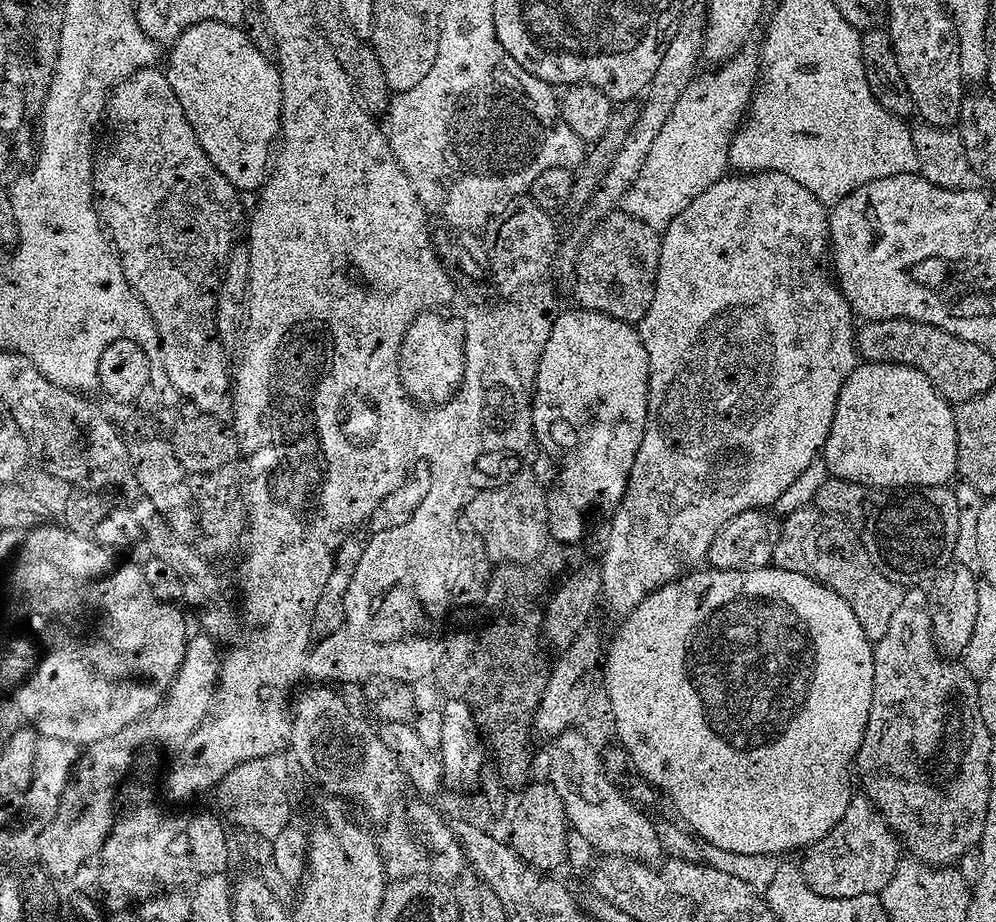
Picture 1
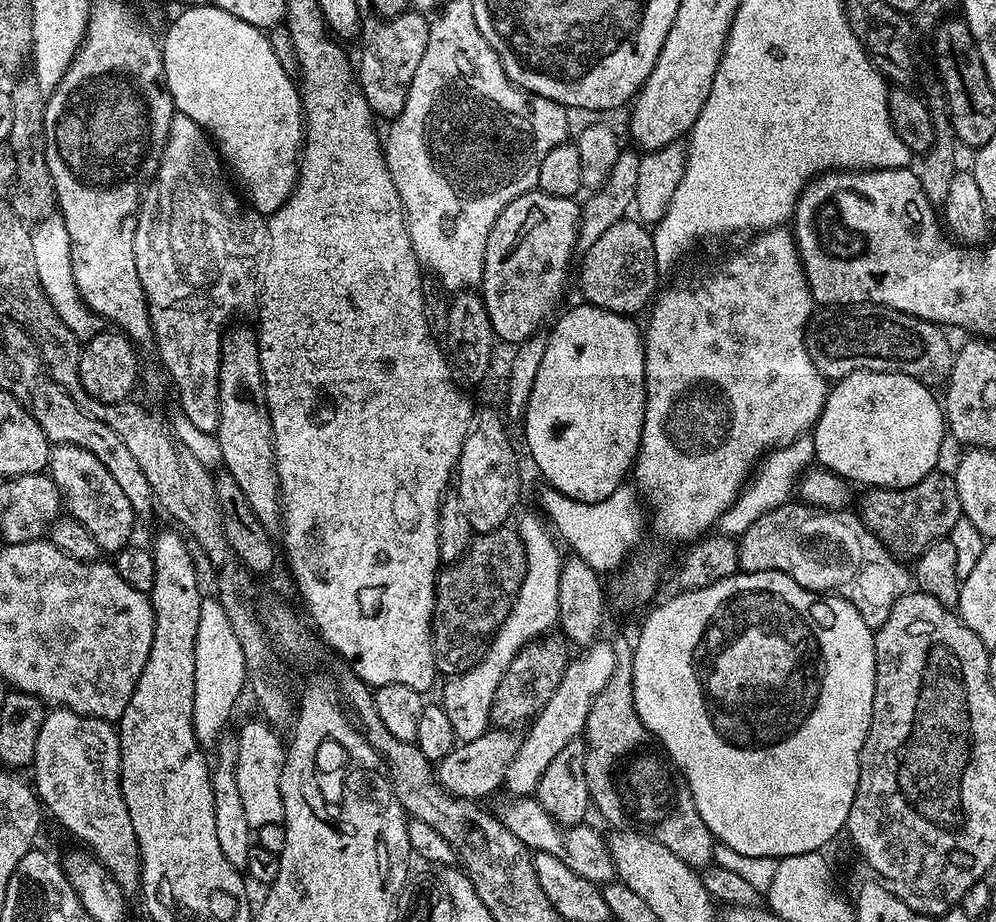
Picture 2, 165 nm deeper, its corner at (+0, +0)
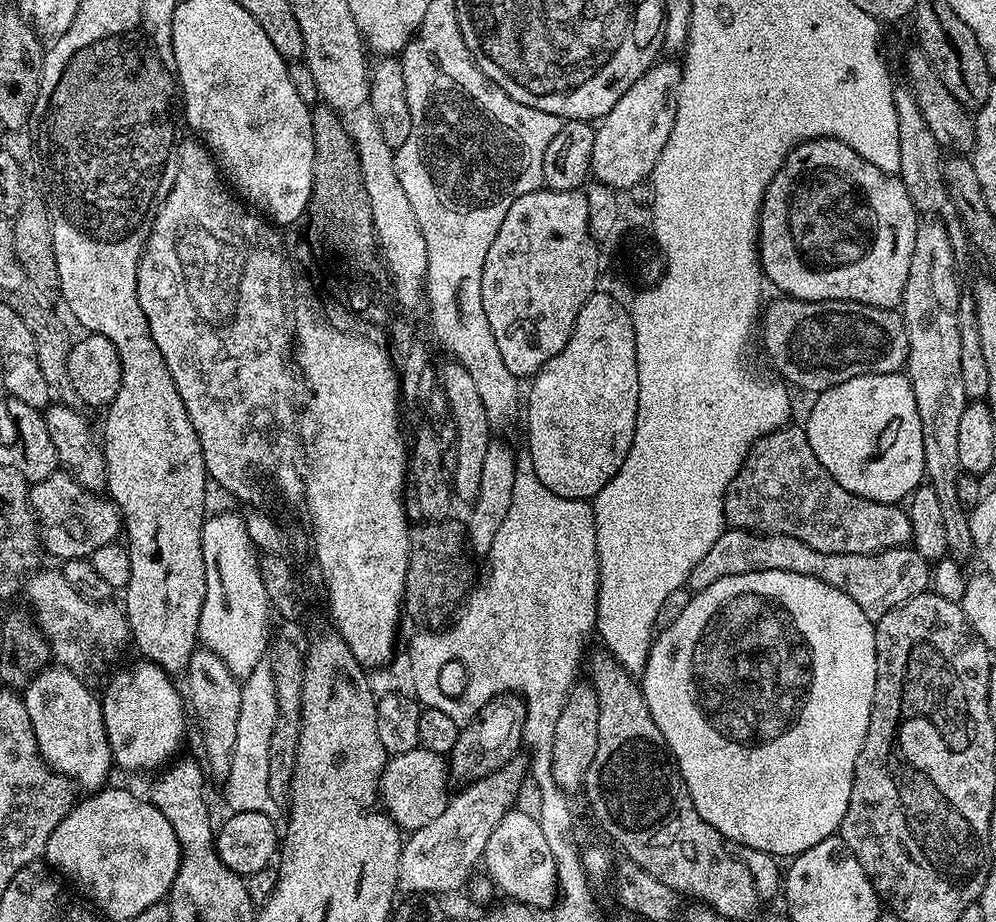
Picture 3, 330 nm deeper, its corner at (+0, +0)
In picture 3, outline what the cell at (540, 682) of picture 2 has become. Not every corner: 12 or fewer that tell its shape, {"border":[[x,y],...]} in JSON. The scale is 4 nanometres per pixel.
{"border":[[503,692],[459,729],[450,776],[494,774],[522,748],[526,706]]}

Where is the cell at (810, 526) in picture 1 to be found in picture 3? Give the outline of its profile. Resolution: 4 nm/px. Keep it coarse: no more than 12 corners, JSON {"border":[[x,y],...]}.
{"border":[[721,532],[687,587],[786,570],[854,598],[874,622],[930,588],[911,546],[826,554],[793,536]]}

